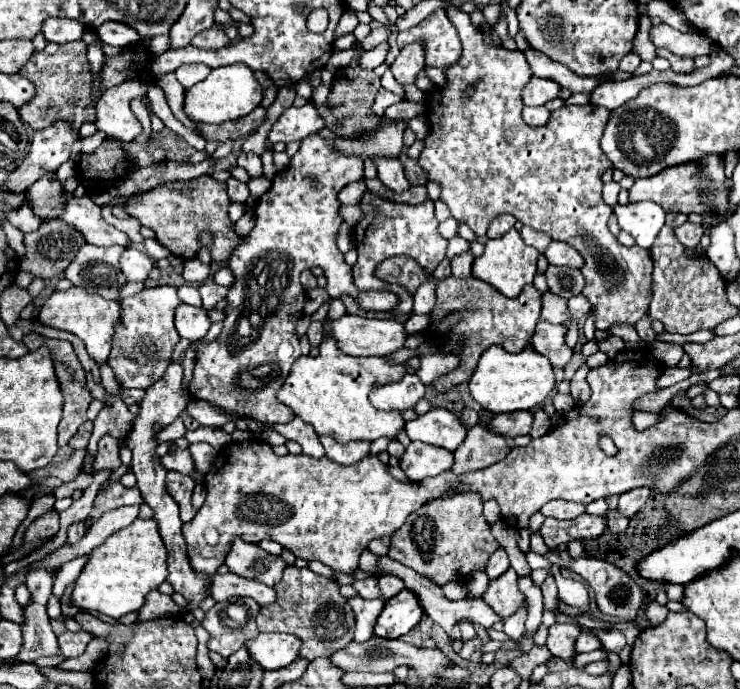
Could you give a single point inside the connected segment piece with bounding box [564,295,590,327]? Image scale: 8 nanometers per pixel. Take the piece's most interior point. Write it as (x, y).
(578, 306)

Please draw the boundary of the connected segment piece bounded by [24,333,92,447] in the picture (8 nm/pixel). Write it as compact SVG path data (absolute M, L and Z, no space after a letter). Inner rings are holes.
M30 333L24 337L24 345L26 347L32 347L32 345L46 345L52 353L52 359L54 359L54 371L56 371L56 377L58 377L58 383L60 383L60 391L62 391L62 397L64 397L64 413L62 413L62 421L60 421L60 427L58 427L58 447L64 447L68 445L68 441L72 439L72 435L76 433L76 429L86 421L86 409L92 401L92 395L86 387L86 377L84 377L84 369L70 345L70 341L58 341L58 339L44 339L42 335L38 333Z

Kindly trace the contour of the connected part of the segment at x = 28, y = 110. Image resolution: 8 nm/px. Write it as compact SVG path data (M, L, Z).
M48 43L44 51L34 53L28 63L20 69L20 75L30 79L36 85L36 95L26 107L20 107L20 117L32 129L42 129L52 125L58 119L70 119L74 127L80 127L84 121L94 121L94 101L92 101L92 73L86 61L86 43Z

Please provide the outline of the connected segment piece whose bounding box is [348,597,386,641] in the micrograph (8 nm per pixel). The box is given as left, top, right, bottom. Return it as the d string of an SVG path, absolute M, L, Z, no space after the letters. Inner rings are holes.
M354 597L348 599L352 611L356 613L356 641L368 641L374 635L374 623L384 607L384 599L362 599Z

